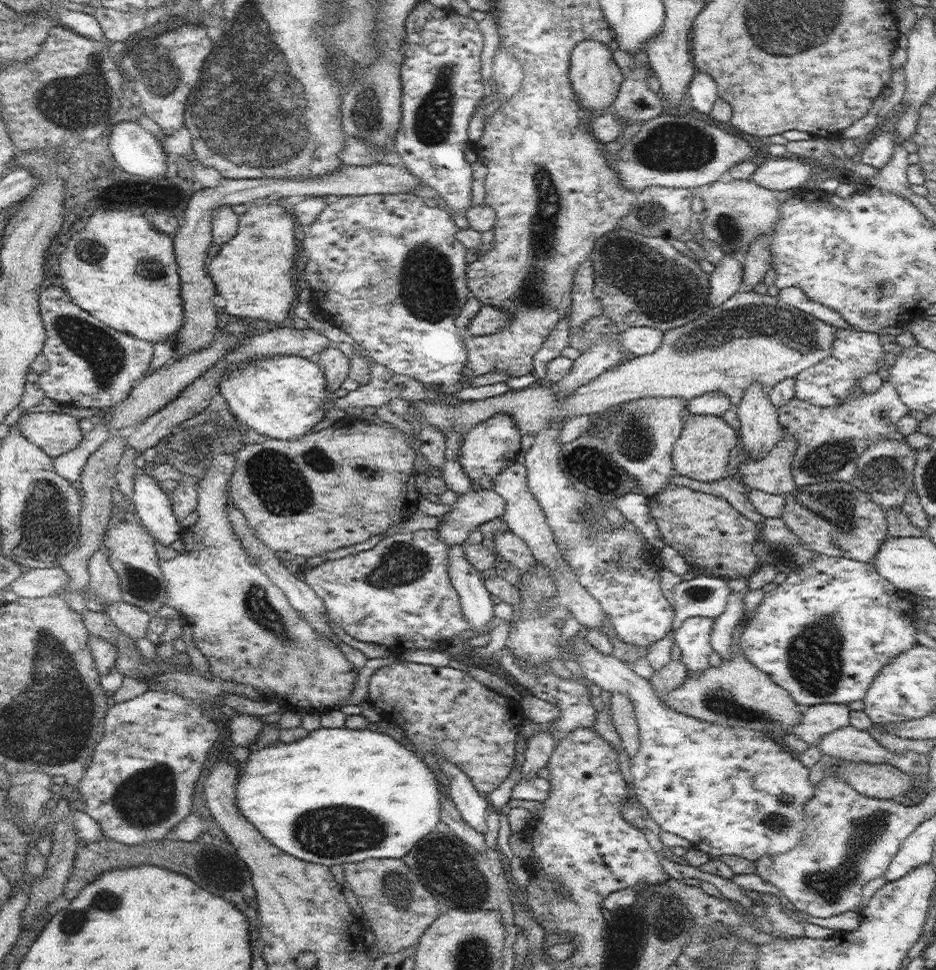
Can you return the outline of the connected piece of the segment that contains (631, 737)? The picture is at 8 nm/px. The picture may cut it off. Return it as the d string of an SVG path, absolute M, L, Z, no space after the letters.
M614 692L612 693L610 706L611 721L622 739L621 746L628 752L629 758L634 758L634 754L636 754L640 744L634 704L626 694Z

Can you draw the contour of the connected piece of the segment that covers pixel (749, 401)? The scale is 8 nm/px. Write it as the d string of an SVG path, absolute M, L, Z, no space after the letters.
M754 382L748 386L740 404L735 408L741 422L739 440L747 458L752 460L768 456L783 434L777 408L772 404L767 389Z

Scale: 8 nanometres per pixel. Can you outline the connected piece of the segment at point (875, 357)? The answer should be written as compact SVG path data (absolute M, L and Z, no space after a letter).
M836 329L832 341L832 353L813 367L804 369L795 376L795 396L816 406L842 406L850 394L864 380L864 376L878 372L880 362L890 360L888 352L880 343L878 333Z

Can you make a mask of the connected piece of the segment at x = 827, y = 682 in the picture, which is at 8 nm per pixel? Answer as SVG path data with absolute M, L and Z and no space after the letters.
M818 554L817 558L805 570L798 573L790 573L786 577L786 582L768 592L762 603L756 608L756 614L752 619L746 620L746 626L742 631L740 647L743 650L744 657L757 669L760 673L768 675L772 682L784 690L788 690L788 694L803 707L811 707L816 704L836 703L850 704L855 700L864 700L868 687L872 685L874 677L879 674L882 666L885 666L890 660L893 660L897 654L914 647L918 644L916 640L916 629L913 626L915 619L918 617L918 611L915 607L916 596L908 591L902 591L895 588L887 578L880 576L875 566L864 562L857 562L843 557L830 557Z

